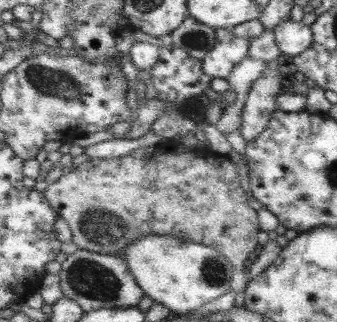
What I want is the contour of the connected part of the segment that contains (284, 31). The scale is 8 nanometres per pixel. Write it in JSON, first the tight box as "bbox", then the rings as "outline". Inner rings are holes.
{"bbox":[273,21,314,58],"outline":[[[284,21],[273,30],[273,33],[282,52],[293,58],[307,52],[314,40],[312,27],[300,21]]]}

